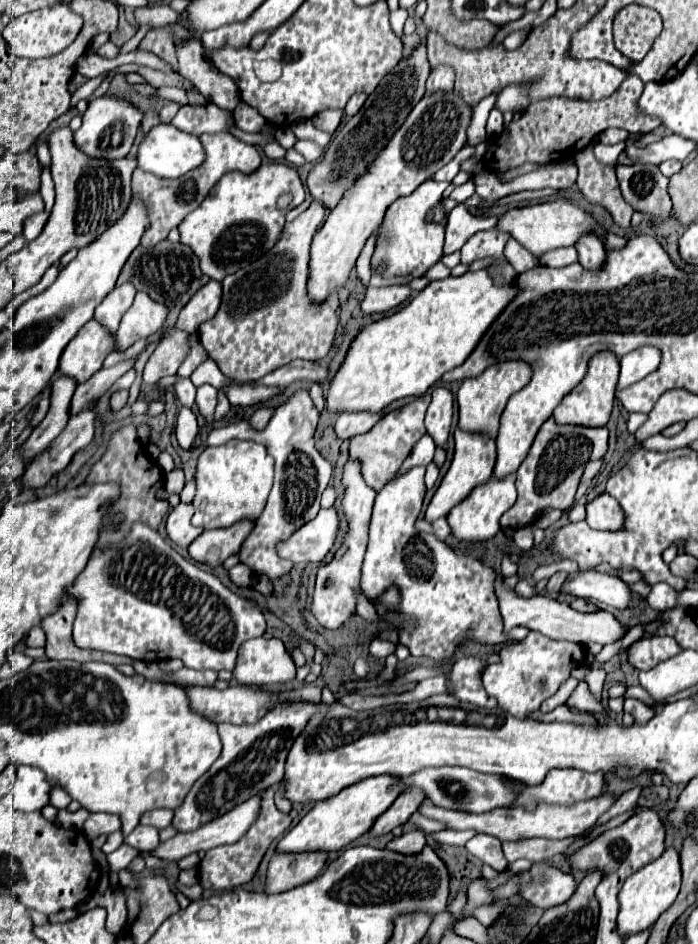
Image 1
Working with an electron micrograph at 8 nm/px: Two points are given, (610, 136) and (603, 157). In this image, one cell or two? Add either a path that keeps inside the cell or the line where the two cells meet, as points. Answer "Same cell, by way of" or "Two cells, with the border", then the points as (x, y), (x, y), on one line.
Two cells, with the border (596, 141), (603, 143), (604, 145), (615, 145), (621, 143), (622, 141), (626, 142)

